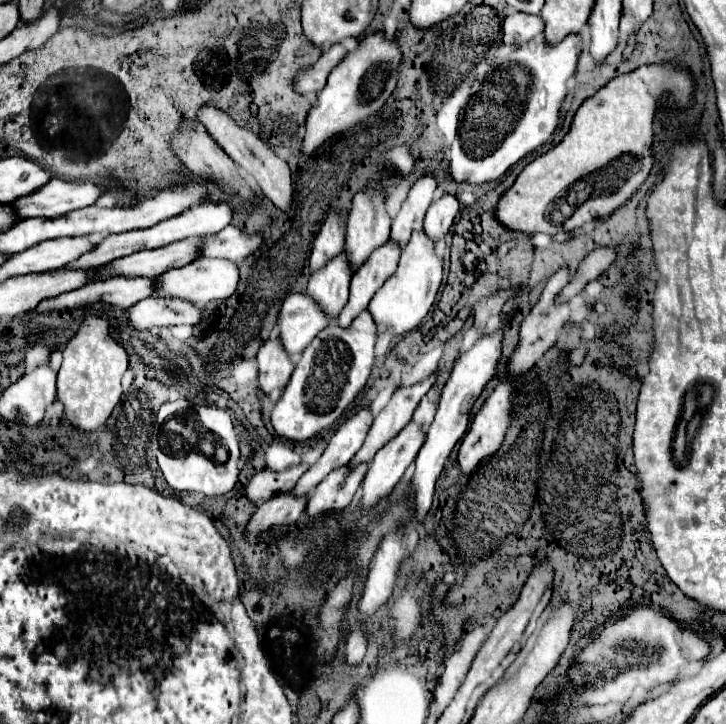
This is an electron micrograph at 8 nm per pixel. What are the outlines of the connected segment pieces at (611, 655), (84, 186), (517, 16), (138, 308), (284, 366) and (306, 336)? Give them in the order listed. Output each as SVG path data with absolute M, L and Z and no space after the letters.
M638 607L620 621L604 625L604 631L594 639L594 643L578 655L570 669L570 679L580 687L582 703L624 703L636 687L650 689L658 683L672 683L684 663L706 659L708 651L708 643L702 641L698 633L652 607Z
M50 179L38 193L30 193L30 197L20 197L12 201L14 209L18 209L18 217L60 217L74 209L82 209L92 205L102 191L88 183L68 183L62 179Z
M514 13L504 19L502 41L506 45L524 45L542 33L542 17L528 13Z
M146 297L126 311L126 323L132 329L144 331L150 327L168 325L194 325L202 317L202 311L182 299L162 299Z
M278 339L266 341L258 351L258 389L264 395L282 391L294 371L294 365Z
M292 293L284 299L278 313L274 333L282 341L288 355L302 353L306 345L328 325L326 315L306 295Z

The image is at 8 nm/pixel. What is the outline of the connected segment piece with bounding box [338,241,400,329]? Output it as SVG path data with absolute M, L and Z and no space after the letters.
M386 241L386 245L376 249L370 259L356 271L350 283L350 299L338 317L340 327L346 329L354 321L354 317L358 317L358 313L368 309L374 293L386 283L388 277L394 275L398 257L400 249L396 247L396 243Z

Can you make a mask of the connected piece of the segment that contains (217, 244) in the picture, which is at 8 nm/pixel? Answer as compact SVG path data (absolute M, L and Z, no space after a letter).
M228 225L216 235L206 237L206 245L198 257L210 257L210 259L228 259L228 261L240 261L246 255L254 253L262 243L260 235L244 235L234 225Z

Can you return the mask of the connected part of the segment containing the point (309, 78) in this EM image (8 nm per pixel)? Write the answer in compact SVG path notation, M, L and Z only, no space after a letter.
M332 45L328 51L324 51L322 57L310 69L302 71L296 77L296 81L294 81L296 91L300 91L300 93L308 93L308 91L320 93L326 85L326 77L342 61L344 55L346 55L346 47L342 47L342 45Z

